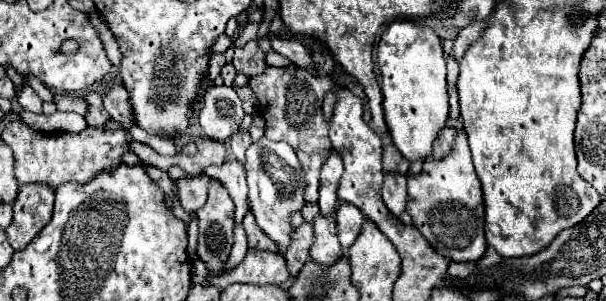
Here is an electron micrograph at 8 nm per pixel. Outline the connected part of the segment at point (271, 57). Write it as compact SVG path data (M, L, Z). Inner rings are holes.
M270 50L266 54L265 59L268 66L287 67L292 64L289 59L280 55L279 53L276 53L274 50Z

